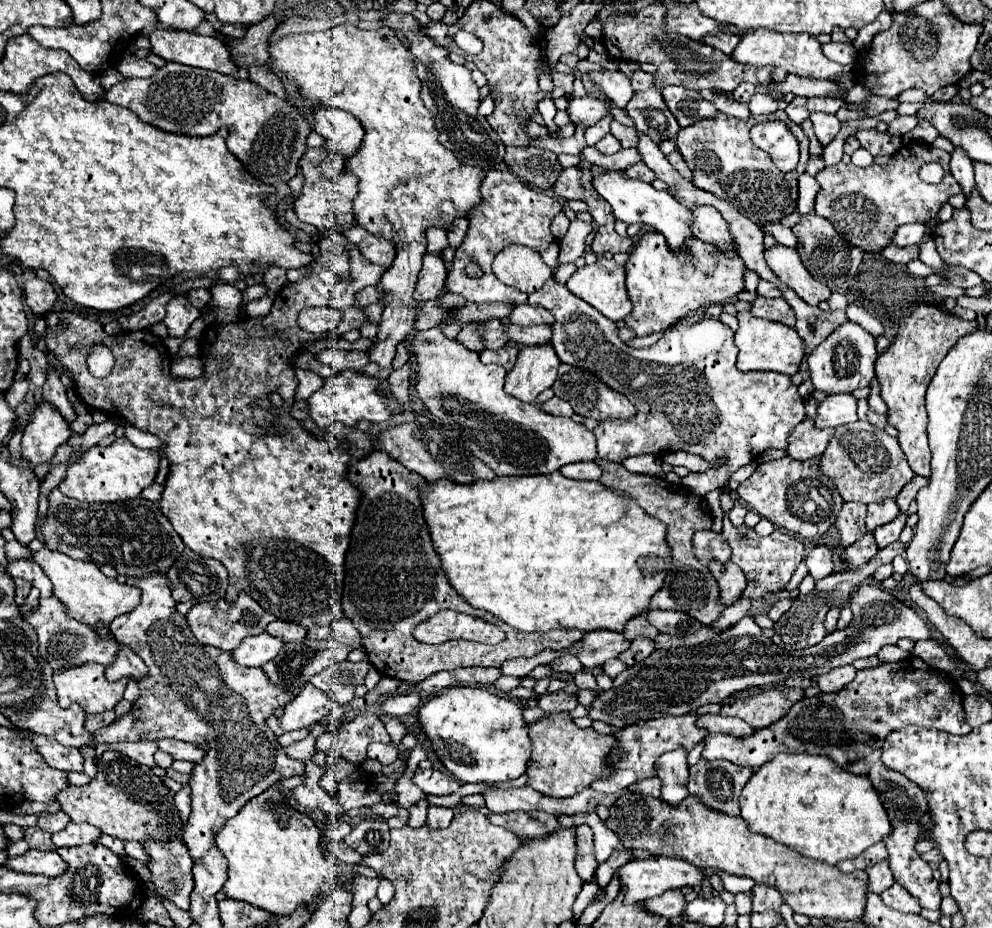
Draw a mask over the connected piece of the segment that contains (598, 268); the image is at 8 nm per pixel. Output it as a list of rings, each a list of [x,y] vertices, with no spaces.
[[[603,257],[592,266],[578,268],[566,282],[566,288],[574,296],[594,306],[606,318],[618,322],[632,308],[624,278],[624,266],[618,266],[613,259]]]

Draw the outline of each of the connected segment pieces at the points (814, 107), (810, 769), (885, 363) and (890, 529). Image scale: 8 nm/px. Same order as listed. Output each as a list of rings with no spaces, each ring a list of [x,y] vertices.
[[[808,98],[806,108],[810,112],[826,112],[826,114],[836,114],[844,106],[844,100],[838,98]]]
[[[778,754],[748,780],[740,808],[750,832],[778,840],[806,858],[826,864],[856,858],[892,832],[888,812],[872,782],[846,772],[826,756]]]
[[[920,304],[910,316],[904,318],[904,322],[900,322],[900,332],[894,344],[876,360],[880,396],[888,406],[888,424],[898,430],[900,448],[906,454],[910,468],[920,476],[930,476],[930,448],[926,434],[928,414],[924,406],[926,388],[952,344],[956,344],[960,336],[966,336],[968,332],[976,330],[976,326],[976,320],[962,320],[946,310],[940,310],[934,304]]]
[[[901,512],[900,516],[898,516],[894,522],[884,524],[884,526],[880,526],[880,528],[874,530],[874,538],[876,538],[878,548],[886,548],[886,546],[890,546],[892,542],[898,540],[900,532],[902,532],[904,526],[906,526],[906,518],[908,518],[908,513]]]

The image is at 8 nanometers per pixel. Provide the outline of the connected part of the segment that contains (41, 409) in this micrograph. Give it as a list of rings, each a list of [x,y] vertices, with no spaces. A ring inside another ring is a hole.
[[[42,402],[34,408],[22,432],[22,458],[30,464],[48,464],[70,436],[72,432],[64,418],[48,402]]]

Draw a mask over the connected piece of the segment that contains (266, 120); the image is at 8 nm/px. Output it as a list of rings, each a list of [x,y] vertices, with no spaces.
[[[168,62],[152,78],[124,78],[106,90],[110,104],[132,110],[142,122],[186,136],[210,136],[220,128],[228,128],[228,150],[244,164],[244,168],[266,184],[288,182],[298,172],[298,162],[306,152],[310,124],[286,100],[270,94],[252,80],[234,80],[220,72],[206,72]]]

